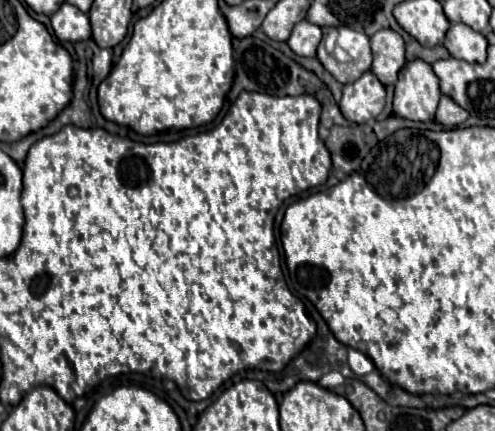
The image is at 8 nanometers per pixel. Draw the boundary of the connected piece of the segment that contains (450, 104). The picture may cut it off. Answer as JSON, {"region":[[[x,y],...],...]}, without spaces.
{"region":[[[448,96],[440,98],[438,110],[436,110],[436,122],[438,124],[442,124],[444,128],[456,128],[466,118],[468,118],[468,112],[464,112],[464,108],[460,108],[452,98],[448,98]]]}

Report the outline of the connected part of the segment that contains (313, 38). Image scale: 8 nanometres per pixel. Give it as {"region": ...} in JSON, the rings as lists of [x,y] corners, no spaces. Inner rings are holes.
{"region":[[[302,20],[294,26],[294,30],[288,38],[288,46],[292,48],[292,52],[296,56],[314,56],[320,40],[322,40],[320,26],[310,24],[308,20]]]}

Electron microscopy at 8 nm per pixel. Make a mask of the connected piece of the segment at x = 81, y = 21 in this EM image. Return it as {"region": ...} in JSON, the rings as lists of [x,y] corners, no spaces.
{"region":[[[68,2],[58,8],[58,12],[50,18],[50,24],[60,42],[80,42],[90,38],[88,14],[80,12]]]}

